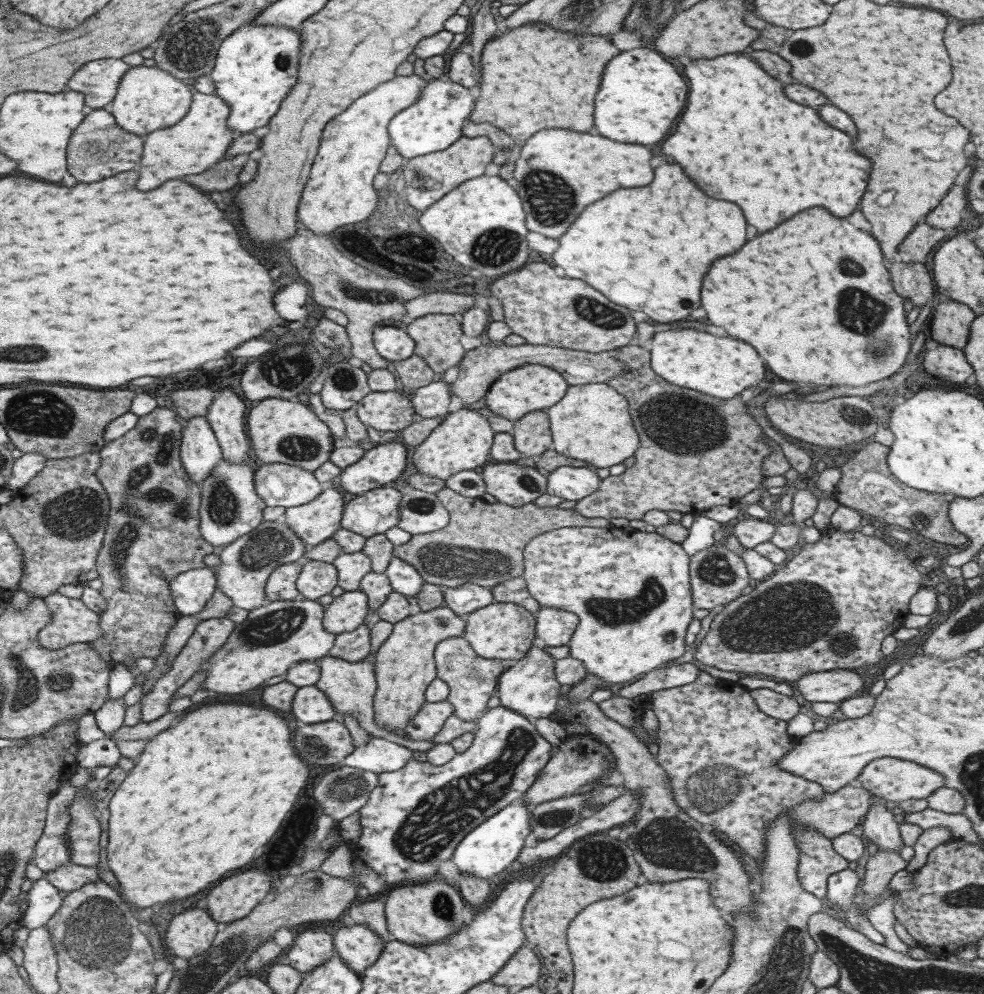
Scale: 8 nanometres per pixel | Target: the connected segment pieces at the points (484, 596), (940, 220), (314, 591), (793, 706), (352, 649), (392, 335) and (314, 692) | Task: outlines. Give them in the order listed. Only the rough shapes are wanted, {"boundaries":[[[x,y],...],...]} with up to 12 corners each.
{"boundaries":[[[478,584],[447,587],[443,605],[457,617],[495,602]],[[953,186],[924,216],[931,228],[953,231],[968,209],[966,188]],[[307,561],[295,579],[297,592],[316,600],[330,594],[332,563]],[[748,691],[757,709],[787,722],[801,711],[793,697]],[[362,623],[334,636],[328,656],[351,663],[370,656],[370,634]],[[375,326],[372,345],[388,361],[414,354],[405,330]],[[314,686],[297,688],[291,712],[299,724],[335,718]]]}

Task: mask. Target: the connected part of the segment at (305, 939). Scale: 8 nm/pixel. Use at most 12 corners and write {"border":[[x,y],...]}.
{"border":[[307,928],[293,938],[285,958],[303,974],[333,952],[331,935]]}

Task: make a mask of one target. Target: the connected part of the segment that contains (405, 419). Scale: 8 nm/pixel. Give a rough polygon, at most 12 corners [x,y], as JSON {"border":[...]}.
{"border":[[369,391],[354,405],[359,422],[399,433],[412,423],[405,394]]}

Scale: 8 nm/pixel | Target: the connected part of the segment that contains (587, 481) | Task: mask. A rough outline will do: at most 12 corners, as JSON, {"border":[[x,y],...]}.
{"border":[[583,465],[546,474],[545,493],[581,500],[597,490],[599,476]]}

